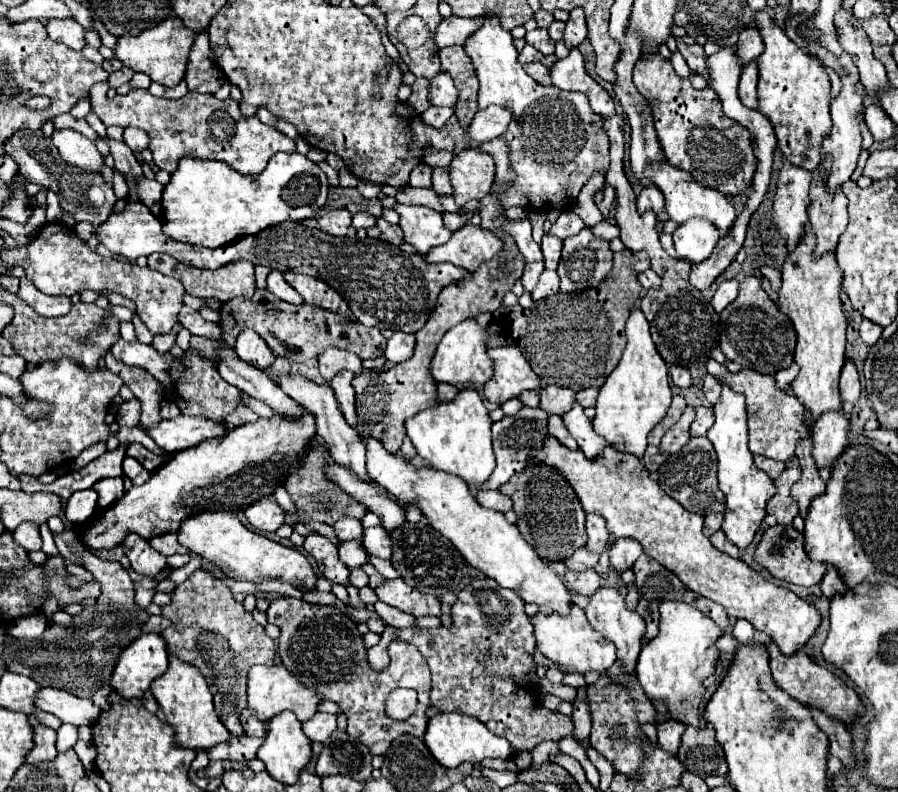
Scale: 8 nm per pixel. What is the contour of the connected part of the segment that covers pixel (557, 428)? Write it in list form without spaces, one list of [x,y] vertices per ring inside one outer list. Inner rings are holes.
[[[550,415],[548,421],[550,421],[550,423],[548,423],[550,435],[556,437],[564,447],[576,451],[578,445],[576,445],[576,441],[574,441],[574,437],[570,437],[570,433],[566,431],[566,427],[564,427],[564,423],[562,423],[562,417],[560,417],[560,415]]]

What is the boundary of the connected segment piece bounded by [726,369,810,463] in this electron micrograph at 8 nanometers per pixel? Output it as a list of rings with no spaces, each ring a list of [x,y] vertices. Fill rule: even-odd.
[[[742,369],[740,373],[732,373],[726,377],[728,385],[734,391],[742,391],[746,395],[746,411],[748,411],[748,429],[750,429],[750,451],[754,455],[772,457],[776,461],[790,461],[794,457],[794,449],[798,441],[808,437],[808,427],[804,425],[804,407],[794,395],[788,395],[784,389],[776,387],[772,375],[762,375],[752,369]]]

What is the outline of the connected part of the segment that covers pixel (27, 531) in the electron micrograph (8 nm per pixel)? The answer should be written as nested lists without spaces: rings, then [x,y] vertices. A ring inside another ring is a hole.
[[[28,521],[18,525],[18,529],[12,531],[12,537],[18,545],[22,545],[28,553],[30,551],[38,551],[42,547],[42,539],[40,539],[40,531],[38,525],[30,525]]]

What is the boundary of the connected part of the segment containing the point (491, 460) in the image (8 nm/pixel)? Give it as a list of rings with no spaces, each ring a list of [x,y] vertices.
[[[470,387],[462,389],[454,397],[454,401],[418,411],[410,419],[406,419],[408,437],[416,447],[416,453],[428,461],[428,467],[462,477],[468,483],[472,495],[480,491],[482,483],[490,477],[490,473],[496,467],[490,425],[492,421],[482,403],[482,397],[476,389]]]

